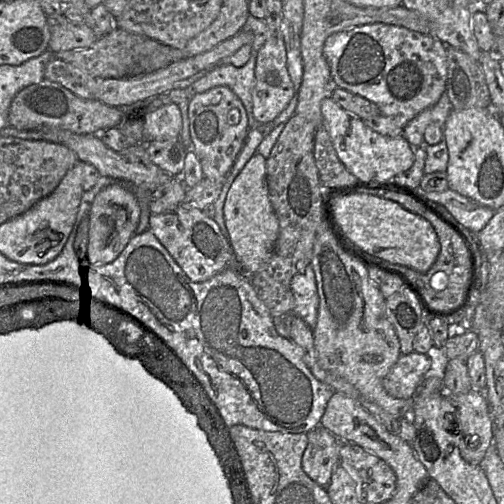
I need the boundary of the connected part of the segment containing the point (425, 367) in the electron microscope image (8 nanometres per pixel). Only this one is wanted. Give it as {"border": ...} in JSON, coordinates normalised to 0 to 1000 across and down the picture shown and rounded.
{"border":[[[847,700],[796,702],[760,752],[760,768],[782,790],[813,792],[827,780],[853,728],[855,708]]]}

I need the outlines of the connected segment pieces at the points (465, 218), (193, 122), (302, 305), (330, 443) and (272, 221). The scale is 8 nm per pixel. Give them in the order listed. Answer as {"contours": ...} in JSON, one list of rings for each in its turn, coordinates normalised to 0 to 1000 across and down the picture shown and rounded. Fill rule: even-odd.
{"contours":[[[[825,375],[833,387],[889,421],[919,452],[937,462],[954,458],[982,419],[915,385],[887,375],[879,381],[843,381]]],[[[431,171],[409,183],[389,185],[379,192],[373,230],[381,296],[397,317],[405,351],[417,357],[448,351],[476,304],[494,260],[492,230],[482,204],[454,173]],[[460,216],[472,216],[476,222],[476,240],[466,248],[456,248],[450,240],[452,224]]],[[[613,524],[599,540],[583,546],[575,567],[583,587],[579,621],[621,655],[629,639],[633,591],[619,528]]],[[[639,845],[611,857],[609,869],[599,929],[619,952],[649,970],[659,938],[673,921],[675,873]]],[[[514,302],[486,325],[462,359],[444,405],[446,444],[470,526],[490,546],[506,544],[538,510],[554,464],[554,440],[534,391],[530,315]]]]}

